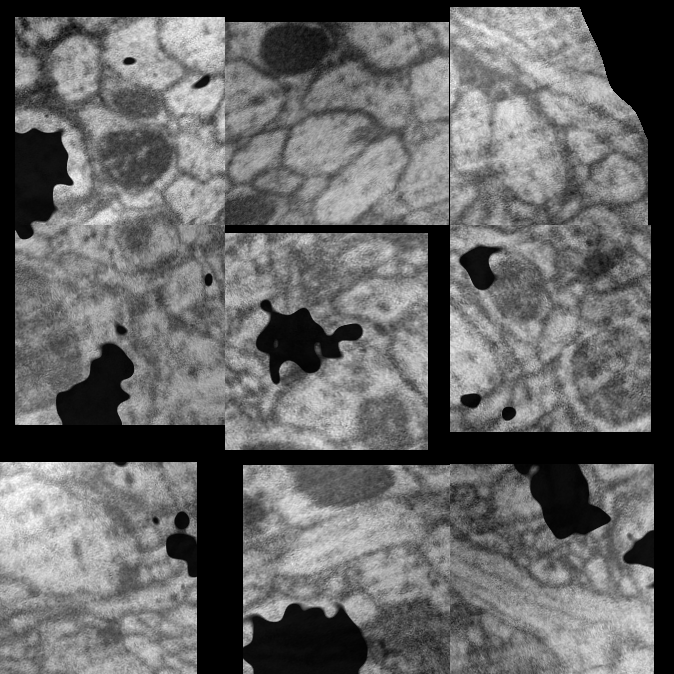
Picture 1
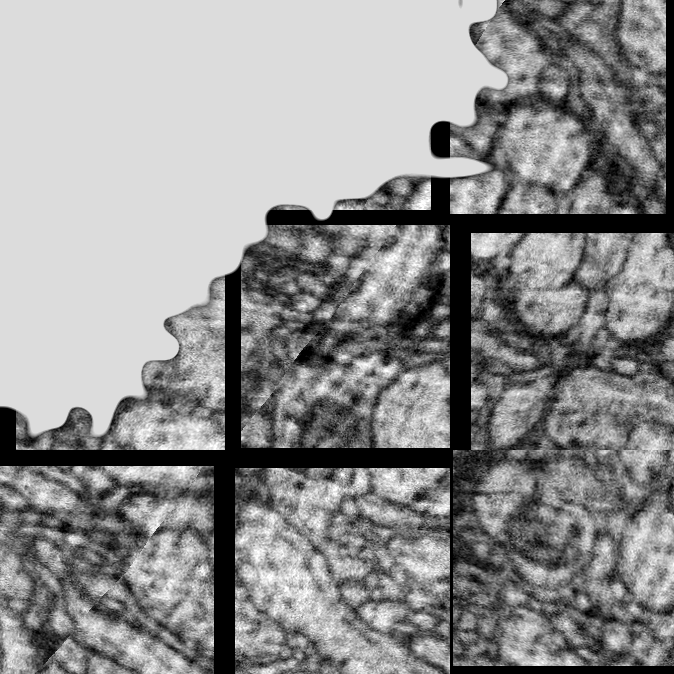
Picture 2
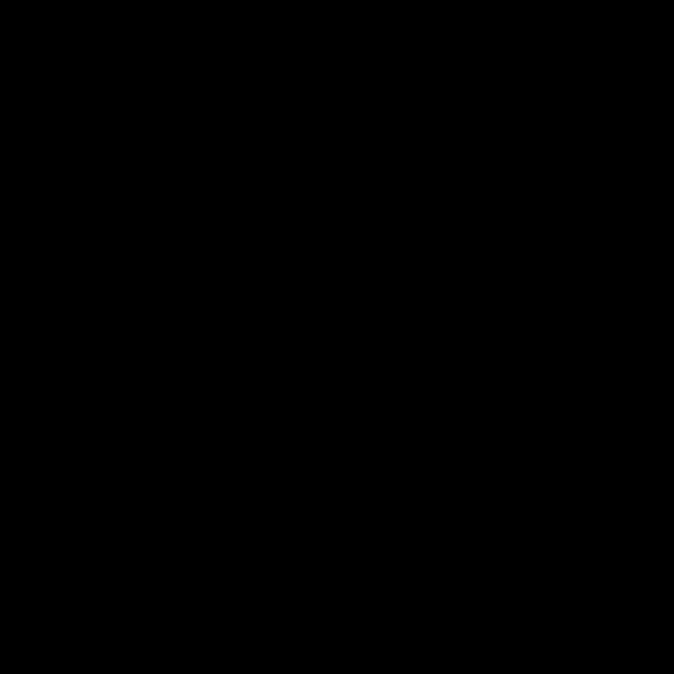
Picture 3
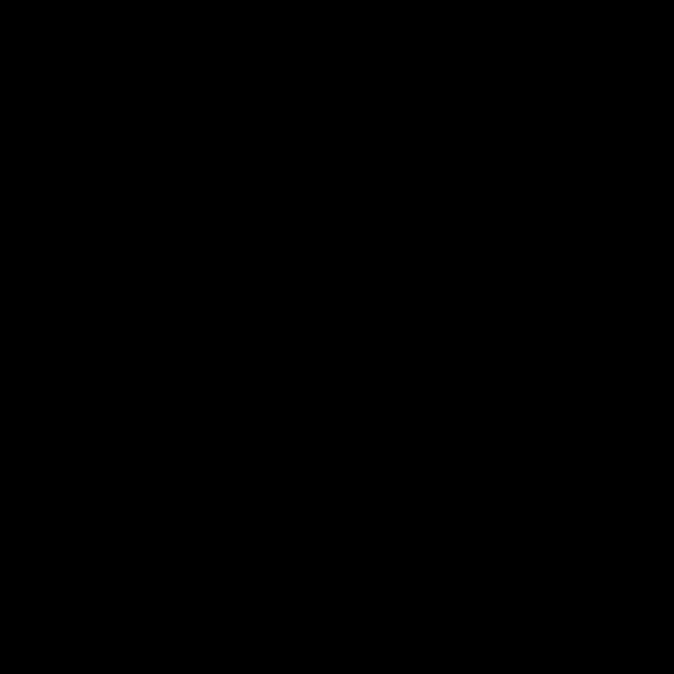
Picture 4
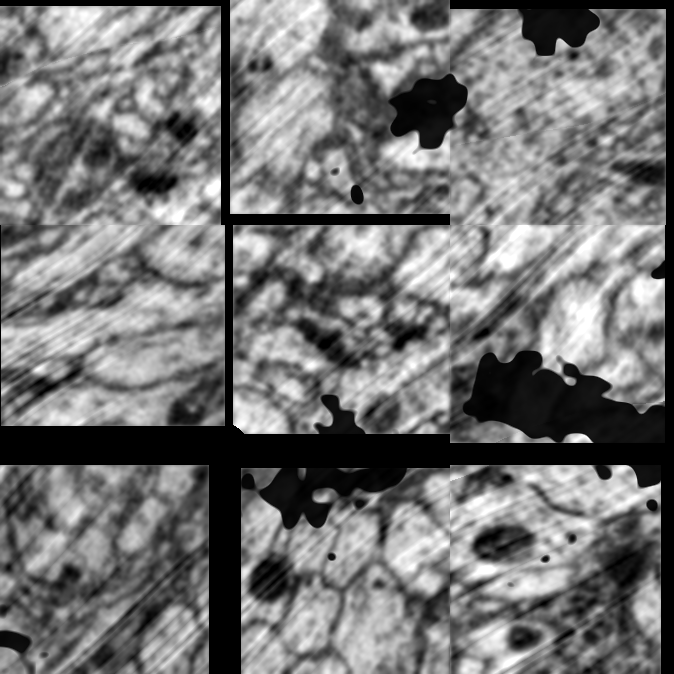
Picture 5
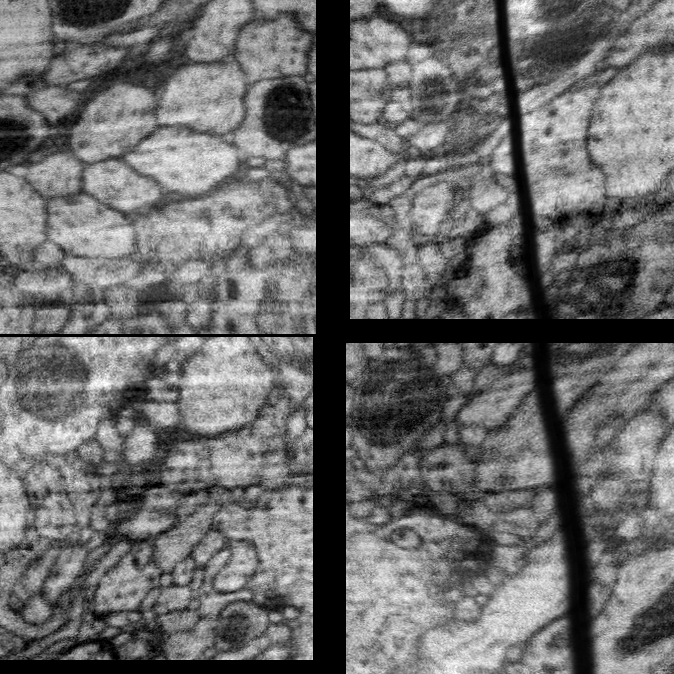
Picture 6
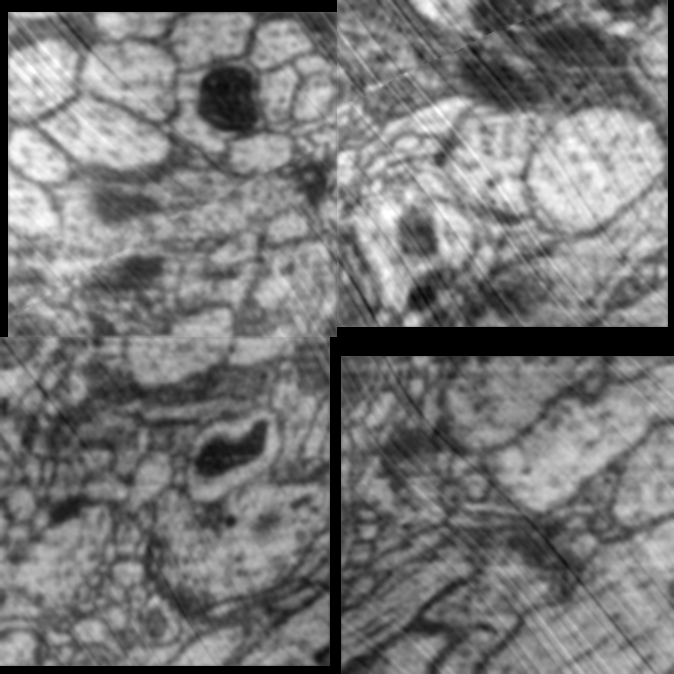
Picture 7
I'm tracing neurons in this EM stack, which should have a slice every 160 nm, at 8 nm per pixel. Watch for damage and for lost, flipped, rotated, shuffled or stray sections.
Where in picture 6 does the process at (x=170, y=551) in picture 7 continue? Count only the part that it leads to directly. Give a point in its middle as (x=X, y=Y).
(x=376, y=592)

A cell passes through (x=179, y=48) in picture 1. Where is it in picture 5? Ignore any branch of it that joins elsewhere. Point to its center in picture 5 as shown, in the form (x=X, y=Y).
(x=371, y=630)

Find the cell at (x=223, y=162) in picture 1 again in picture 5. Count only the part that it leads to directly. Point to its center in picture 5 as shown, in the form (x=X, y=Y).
(x=310, y=544)

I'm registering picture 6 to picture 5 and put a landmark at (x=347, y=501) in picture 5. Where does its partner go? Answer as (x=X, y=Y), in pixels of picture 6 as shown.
(x=416, y=77)

